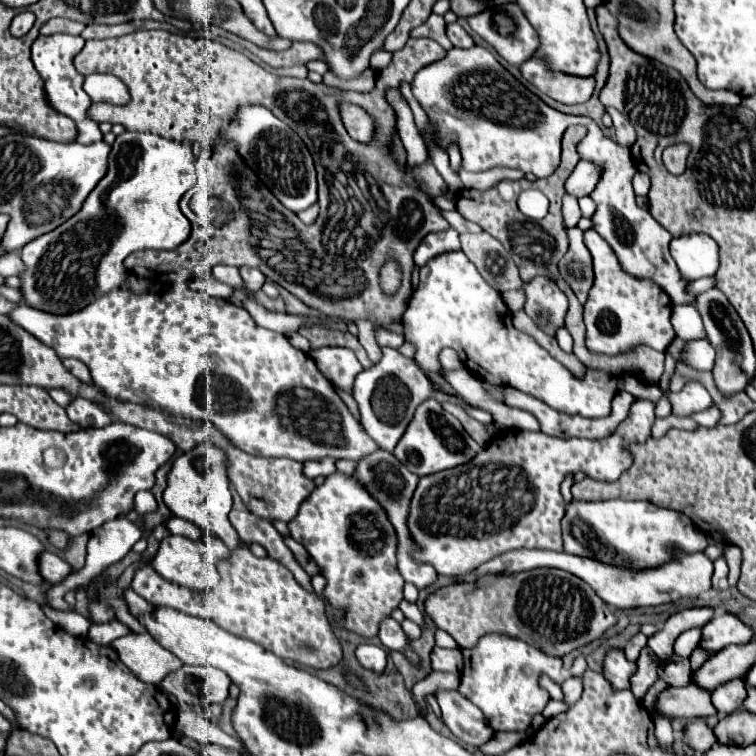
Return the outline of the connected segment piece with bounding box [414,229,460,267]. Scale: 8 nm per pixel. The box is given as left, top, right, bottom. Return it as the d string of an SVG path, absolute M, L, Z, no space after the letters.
M448 229L442 233L430 233L422 239L420 247L414 253L414 261L416 265L426 265L430 259L434 259L436 255L442 253L450 253L450 251L460 251L460 241L458 241L458 233L456 229Z

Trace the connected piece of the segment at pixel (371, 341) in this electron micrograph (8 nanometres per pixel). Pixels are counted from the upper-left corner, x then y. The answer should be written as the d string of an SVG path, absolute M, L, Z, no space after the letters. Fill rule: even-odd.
M356 321L356 327L358 327L358 331L360 331L360 333L358 333L360 345L366 349L370 361L372 361L372 363L378 363L380 357L382 357L382 351L380 351L380 347L378 347L376 339L374 339L374 329L376 329L378 325L374 325L374 323L370 323L370 321Z

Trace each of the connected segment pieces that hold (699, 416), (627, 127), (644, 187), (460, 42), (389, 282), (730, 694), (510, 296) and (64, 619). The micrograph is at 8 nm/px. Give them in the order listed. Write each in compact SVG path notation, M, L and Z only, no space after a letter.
M712 405L710 409L706 409L706 411L702 411L702 413L694 413L692 415L692 419L698 423L698 425L702 425L702 427L716 427L718 425L718 421L720 421L720 409L718 409L718 405Z
M606 107L606 111L610 113L610 117L612 117L612 121L614 121L616 141L618 141L620 145L626 145L626 147L634 145L637 139L637 134L635 128L630 125L628 117L624 117L624 115L612 115L612 107Z
M636 173L634 175L634 193L636 195L648 195L648 189L650 189L650 179L648 179L648 175L644 175L644 173Z
M450 23L450 25L446 27L446 33L448 33L448 39L452 41L454 47L466 49L466 47L472 47L472 45L474 45L472 37L470 37L458 23Z
M388 259L386 265L382 265L380 281L382 281L382 289L388 289L388 293L396 293L398 291L398 285L402 283L402 271L400 271L398 261Z
M732 679L712 693L712 705L716 707L718 715L728 715L742 709L742 701L746 699L746 685L742 679Z
M518 291L502 293L502 299L504 299L504 303L506 303L506 305L510 305L512 313L516 313L518 309L522 309L522 305L524 305L524 295L522 295L522 293L518 293Z
M42 605L42 611L46 611L46 615L60 627L60 629L64 629L66 633L72 633L74 637L78 635L78 637L86 637L86 633L88 633L88 629L90 629L90 621L84 617L84 615L80 615L78 611L58 611L58 609L54 609L54 607L50 607L50 605Z

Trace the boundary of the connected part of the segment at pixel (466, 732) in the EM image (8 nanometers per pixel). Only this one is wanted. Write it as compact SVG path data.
M438 691L436 699L442 709L442 721L460 741L480 747L494 735L482 711L476 709L458 691Z

